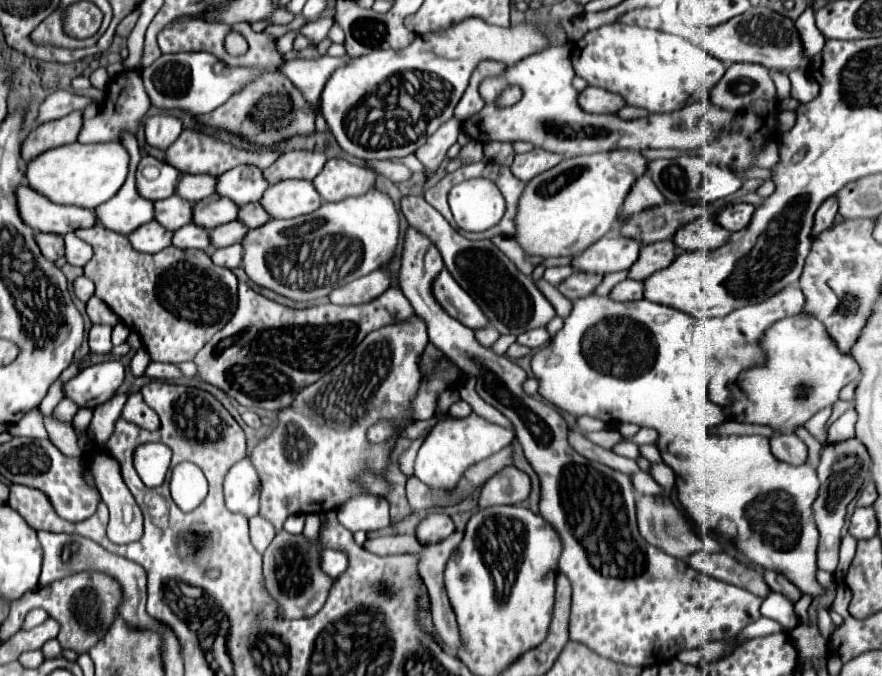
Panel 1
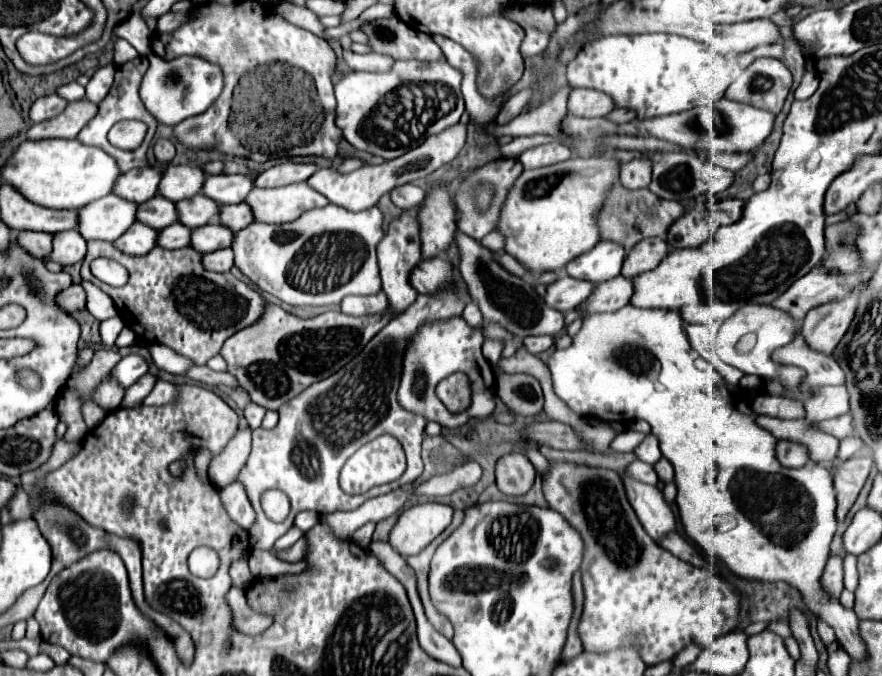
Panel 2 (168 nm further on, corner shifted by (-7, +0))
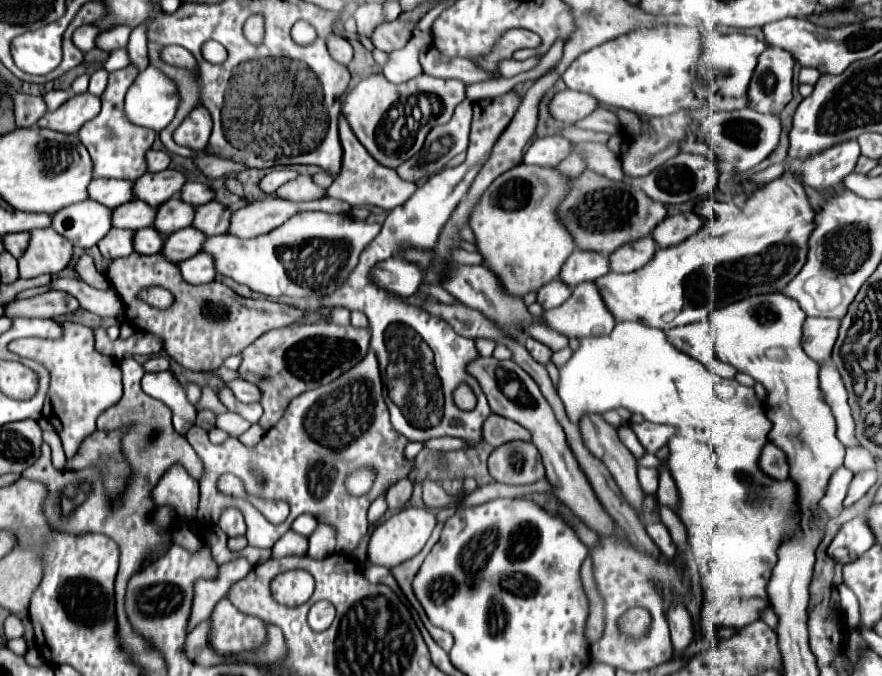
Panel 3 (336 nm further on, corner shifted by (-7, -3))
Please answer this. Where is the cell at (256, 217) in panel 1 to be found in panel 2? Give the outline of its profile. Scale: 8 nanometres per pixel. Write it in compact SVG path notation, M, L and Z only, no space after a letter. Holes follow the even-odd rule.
M236 203L236 205L222 205L220 207L220 223L228 225L228 229L244 229L254 221L252 211L246 203Z

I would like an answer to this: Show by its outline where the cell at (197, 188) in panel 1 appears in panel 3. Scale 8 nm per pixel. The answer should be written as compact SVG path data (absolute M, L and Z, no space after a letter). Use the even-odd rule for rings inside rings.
M178 170L148 172L148 176L142 176L140 180L136 180L136 198L158 208L172 196L178 196L186 182L188 182L186 176Z

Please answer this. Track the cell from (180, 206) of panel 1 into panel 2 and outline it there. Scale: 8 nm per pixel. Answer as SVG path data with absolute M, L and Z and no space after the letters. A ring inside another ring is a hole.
M156 195L156 197L152 197L152 201L140 203L138 219L144 225L160 231L160 229L164 229L164 227L168 227L168 225L178 221L176 205L172 201L168 201L168 199L164 199L164 197Z

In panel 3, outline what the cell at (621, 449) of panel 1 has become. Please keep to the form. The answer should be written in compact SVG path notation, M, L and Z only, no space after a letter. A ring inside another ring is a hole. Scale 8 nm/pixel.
M644 420L642 424L630 423L630 427L636 432L640 444L642 444L642 446L646 448L646 452L650 452L650 454L656 454L656 452L668 442L668 438L670 438L672 432L674 432L672 426L652 424L652 422L646 422L646 420Z

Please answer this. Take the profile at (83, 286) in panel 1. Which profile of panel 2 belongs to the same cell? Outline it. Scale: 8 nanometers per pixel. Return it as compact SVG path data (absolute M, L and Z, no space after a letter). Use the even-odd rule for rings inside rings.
M70 285L68 289L64 289L56 295L56 305L60 309L64 309L66 313L80 311L86 307L86 293L80 285Z

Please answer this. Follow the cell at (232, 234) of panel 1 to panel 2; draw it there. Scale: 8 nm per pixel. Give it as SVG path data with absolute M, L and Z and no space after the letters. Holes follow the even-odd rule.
M208 223L202 225L200 229L192 231L192 249L196 249L198 253L212 253L216 249L224 249L230 247L232 243L232 231L220 223Z

